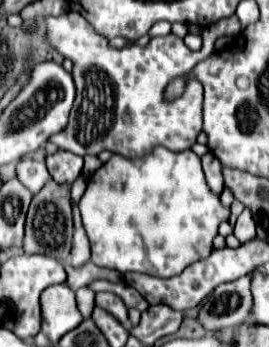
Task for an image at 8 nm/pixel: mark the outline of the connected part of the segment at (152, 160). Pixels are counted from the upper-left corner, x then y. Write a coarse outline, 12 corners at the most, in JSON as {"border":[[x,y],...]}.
{"border":[[193,150],[113,154],[79,200],[91,260],[181,274],[229,220]]}

